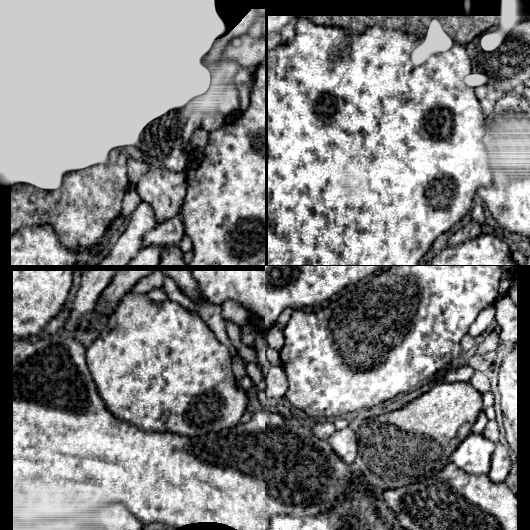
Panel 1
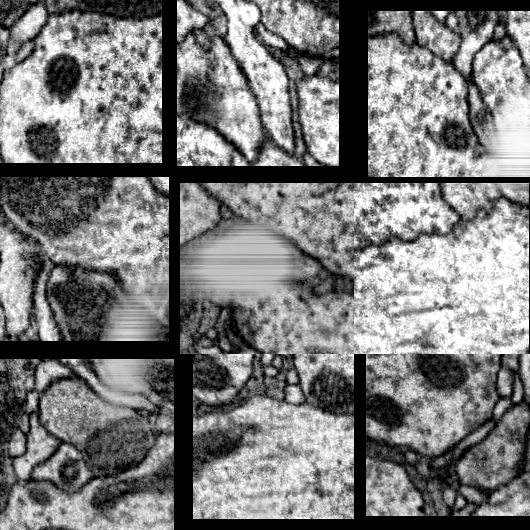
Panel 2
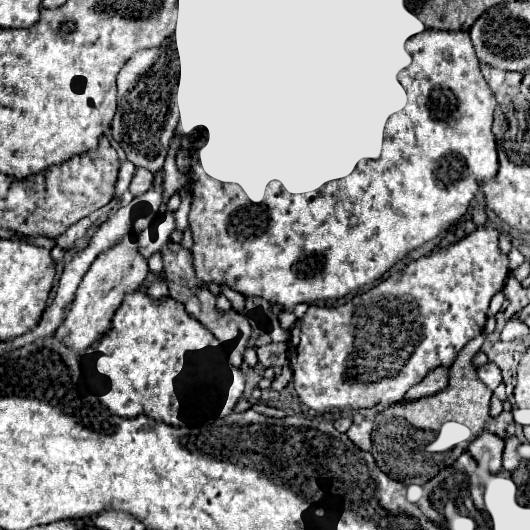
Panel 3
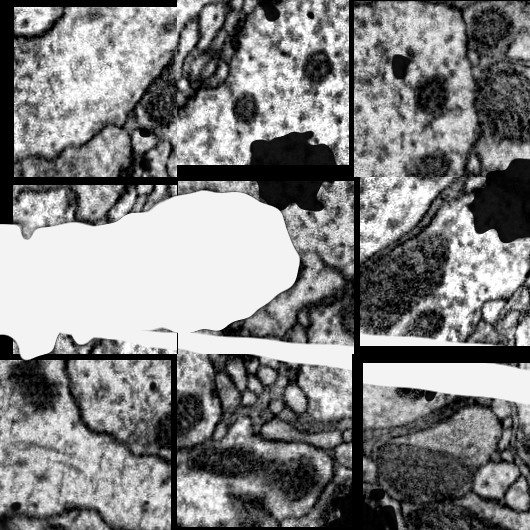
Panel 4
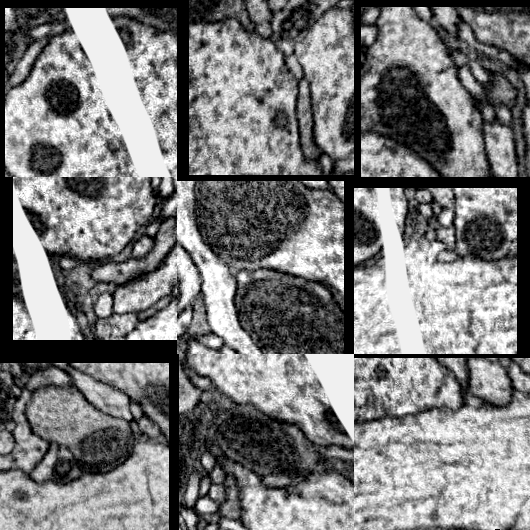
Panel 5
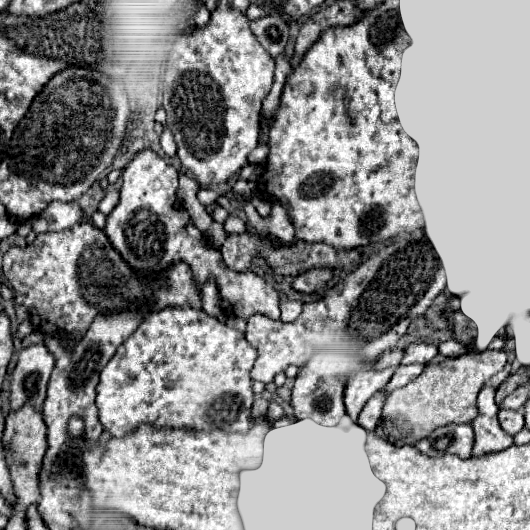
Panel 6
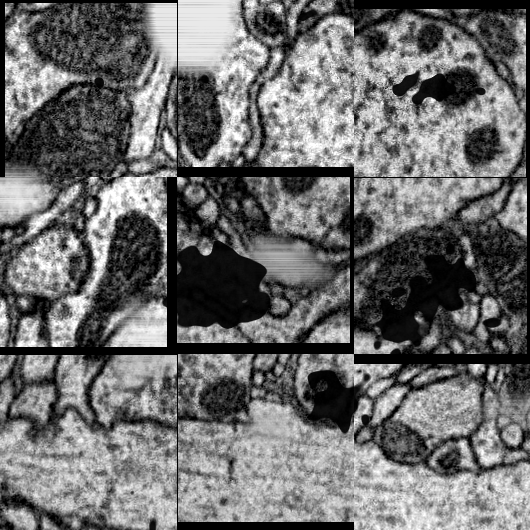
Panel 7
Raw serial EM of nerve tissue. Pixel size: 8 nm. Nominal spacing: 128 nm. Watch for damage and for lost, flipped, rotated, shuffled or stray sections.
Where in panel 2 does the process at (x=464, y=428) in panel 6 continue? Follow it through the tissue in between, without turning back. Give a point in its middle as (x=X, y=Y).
(x=65, y=469)

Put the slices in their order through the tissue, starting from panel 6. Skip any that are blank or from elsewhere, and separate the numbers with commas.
6, 7, 5, 2, 3, 1, 4

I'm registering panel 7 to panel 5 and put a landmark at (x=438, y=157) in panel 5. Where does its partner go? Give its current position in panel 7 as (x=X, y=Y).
(x=99, y=324)

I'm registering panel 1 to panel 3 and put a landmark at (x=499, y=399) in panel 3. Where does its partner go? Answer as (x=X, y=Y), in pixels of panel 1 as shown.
(x=486, y=400)

